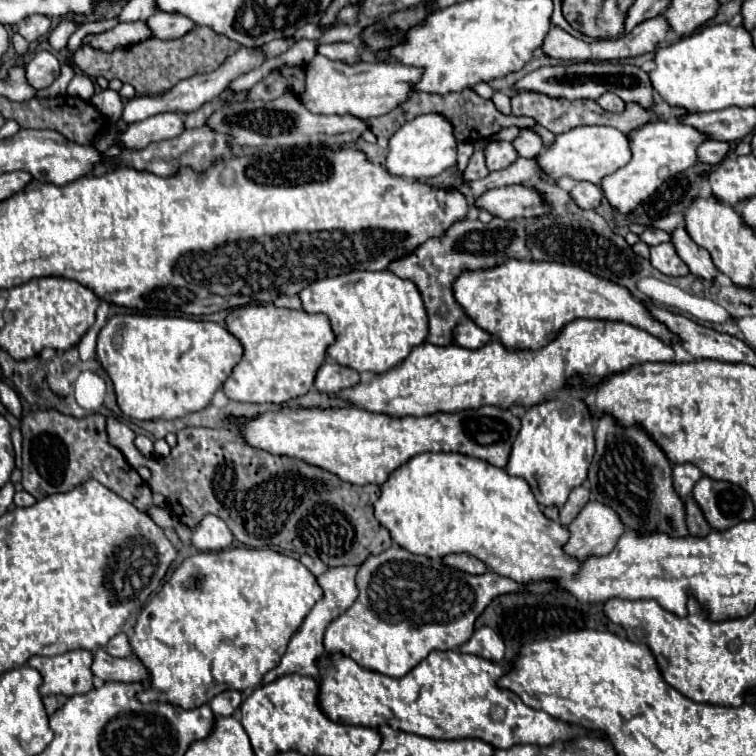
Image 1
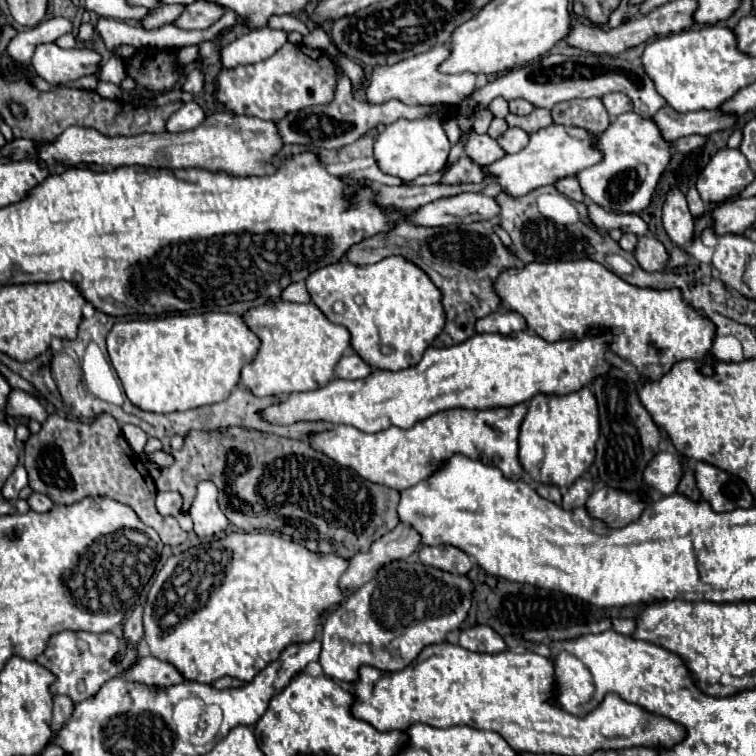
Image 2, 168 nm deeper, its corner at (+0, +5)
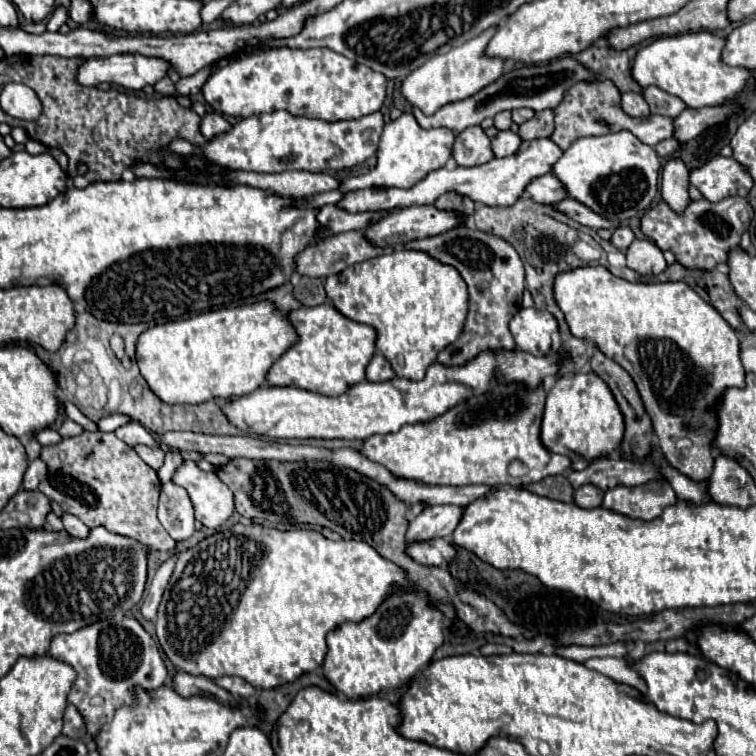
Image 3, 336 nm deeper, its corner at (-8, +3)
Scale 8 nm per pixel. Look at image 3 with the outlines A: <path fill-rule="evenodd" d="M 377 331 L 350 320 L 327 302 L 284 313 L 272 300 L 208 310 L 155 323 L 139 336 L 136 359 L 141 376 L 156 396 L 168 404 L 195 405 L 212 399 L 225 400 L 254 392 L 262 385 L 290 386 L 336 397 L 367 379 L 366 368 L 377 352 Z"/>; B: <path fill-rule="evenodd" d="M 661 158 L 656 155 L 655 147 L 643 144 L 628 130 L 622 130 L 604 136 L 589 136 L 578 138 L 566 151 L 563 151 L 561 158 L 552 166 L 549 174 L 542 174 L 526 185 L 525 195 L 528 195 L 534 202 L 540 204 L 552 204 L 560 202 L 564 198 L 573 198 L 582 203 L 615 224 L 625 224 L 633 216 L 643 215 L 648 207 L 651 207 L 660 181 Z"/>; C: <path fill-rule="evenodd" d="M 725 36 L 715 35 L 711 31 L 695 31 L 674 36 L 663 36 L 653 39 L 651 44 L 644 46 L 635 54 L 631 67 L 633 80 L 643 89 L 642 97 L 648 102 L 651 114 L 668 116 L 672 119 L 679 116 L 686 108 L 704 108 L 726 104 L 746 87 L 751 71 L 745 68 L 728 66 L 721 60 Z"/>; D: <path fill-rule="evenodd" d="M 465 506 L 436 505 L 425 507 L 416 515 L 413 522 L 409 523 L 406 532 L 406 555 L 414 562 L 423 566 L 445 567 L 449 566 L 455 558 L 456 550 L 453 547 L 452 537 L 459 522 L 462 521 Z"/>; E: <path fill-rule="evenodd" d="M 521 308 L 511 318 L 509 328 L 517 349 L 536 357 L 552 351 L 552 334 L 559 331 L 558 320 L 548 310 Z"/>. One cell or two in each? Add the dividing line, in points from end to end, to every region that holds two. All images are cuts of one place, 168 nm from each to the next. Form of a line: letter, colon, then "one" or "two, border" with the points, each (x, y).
A: two, border (288, 313), (289, 322), (293, 326), (298, 339), (269, 368), (266, 383)
B: two, border (550, 173), (561, 184), (569, 197)
C: two, border (643, 89), (647, 85), (655, 85), (676, 95), (686, 107)
D: two, border (451, 540), (444, 537), (432, 537), (429, 540), (415, 540), (406, 543)
E: one

